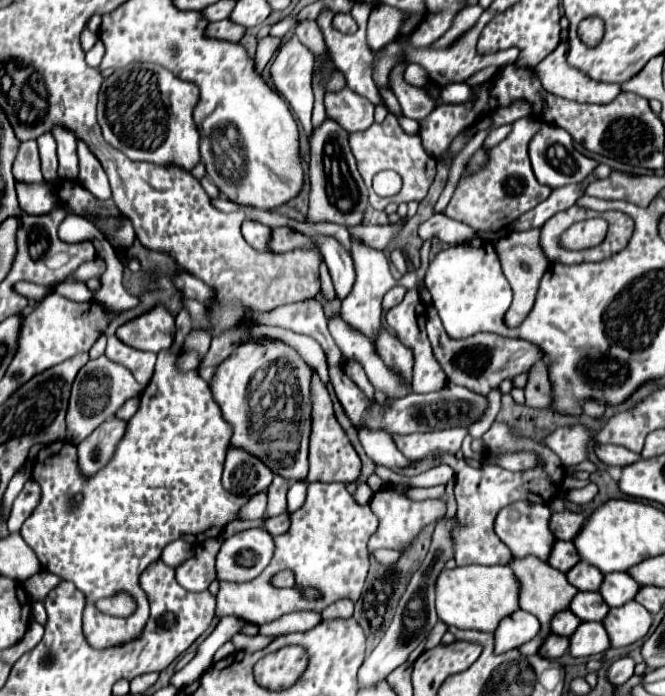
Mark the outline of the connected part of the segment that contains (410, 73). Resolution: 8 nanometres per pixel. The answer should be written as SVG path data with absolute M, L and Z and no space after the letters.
M410 63L410 65L408 65L408 69L406 69L406 83L414 85L414 87L424 87L427 82L428 75L425 72L424 67Z

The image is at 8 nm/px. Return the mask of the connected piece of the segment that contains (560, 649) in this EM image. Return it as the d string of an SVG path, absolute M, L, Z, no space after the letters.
M550 633L550 635L542 641L538 655L540 655L540 657L546 657L546 659L560 659L566 651L568 651L568 637L560 637L560 635Z

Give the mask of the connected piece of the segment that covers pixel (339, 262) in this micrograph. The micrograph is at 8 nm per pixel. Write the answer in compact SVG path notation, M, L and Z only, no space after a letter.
M318 235L316 243L320 245L320 249L324 253L324 261L330 269L334 289L336 289L336 297L340 301L344 301L346 295L350 295L350 291L354 287L354 281L356 281L356 271L354 271L352 257L346 253L346 249L334 237Z

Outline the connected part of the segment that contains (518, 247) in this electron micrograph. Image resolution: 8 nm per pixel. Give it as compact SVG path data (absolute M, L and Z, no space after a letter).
M528 229L528 231L510 231L498 241L498 257L502 263L502 271L514 291L514 301L504 319L506 327L518 327L526 319L526 313L534 305L538 283L548 269L546 257L542 257L542 249L538 249L538 237L540 237L540 229Z

